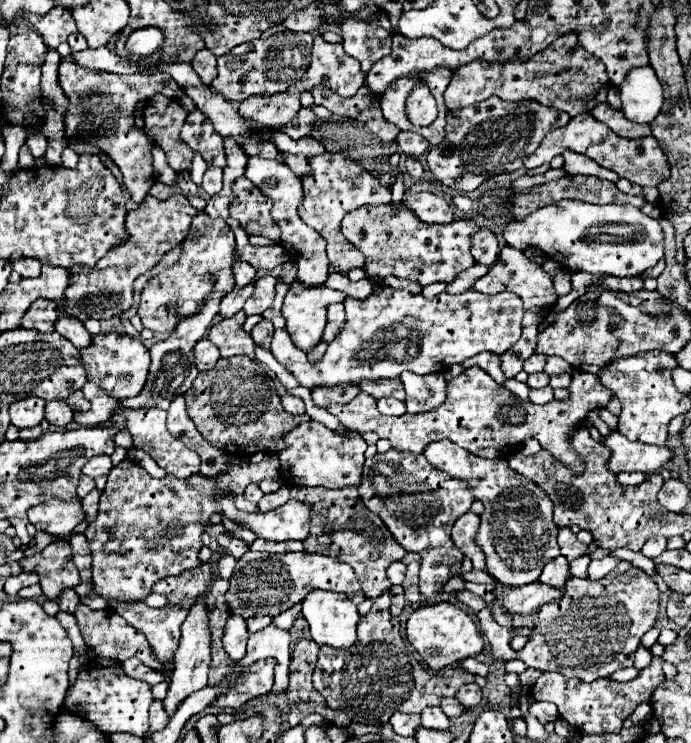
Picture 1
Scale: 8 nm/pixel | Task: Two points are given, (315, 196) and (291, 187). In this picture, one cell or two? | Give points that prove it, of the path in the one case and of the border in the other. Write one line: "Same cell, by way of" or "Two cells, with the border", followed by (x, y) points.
Two cells, with the border (302, 180), (305, 195), (302, 204), (298, 207), (298, 211), (302, 221), (318, 231), (327, 241), (327, 256), (330, 269)

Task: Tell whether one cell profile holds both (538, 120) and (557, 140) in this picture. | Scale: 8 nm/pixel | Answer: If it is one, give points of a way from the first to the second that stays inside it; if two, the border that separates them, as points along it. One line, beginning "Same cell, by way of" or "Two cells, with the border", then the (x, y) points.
Two cells, with the border (523, 167), (525, 160), (530, 155), (533, 155), (534, 151), (537, 151), (546, 135), (549, 135), (553, 130), (558, 130), (567, 125), (571, 118)

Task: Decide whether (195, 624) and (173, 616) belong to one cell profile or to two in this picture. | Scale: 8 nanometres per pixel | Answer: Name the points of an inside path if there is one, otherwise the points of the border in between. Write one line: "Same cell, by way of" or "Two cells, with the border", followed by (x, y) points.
Two cells, with the border (169, 684), (174, 674), (175, 654), (177, 654), (181, 639), (181, 626), (186, 620), (187, 612), (192, 608), (193, 601)

